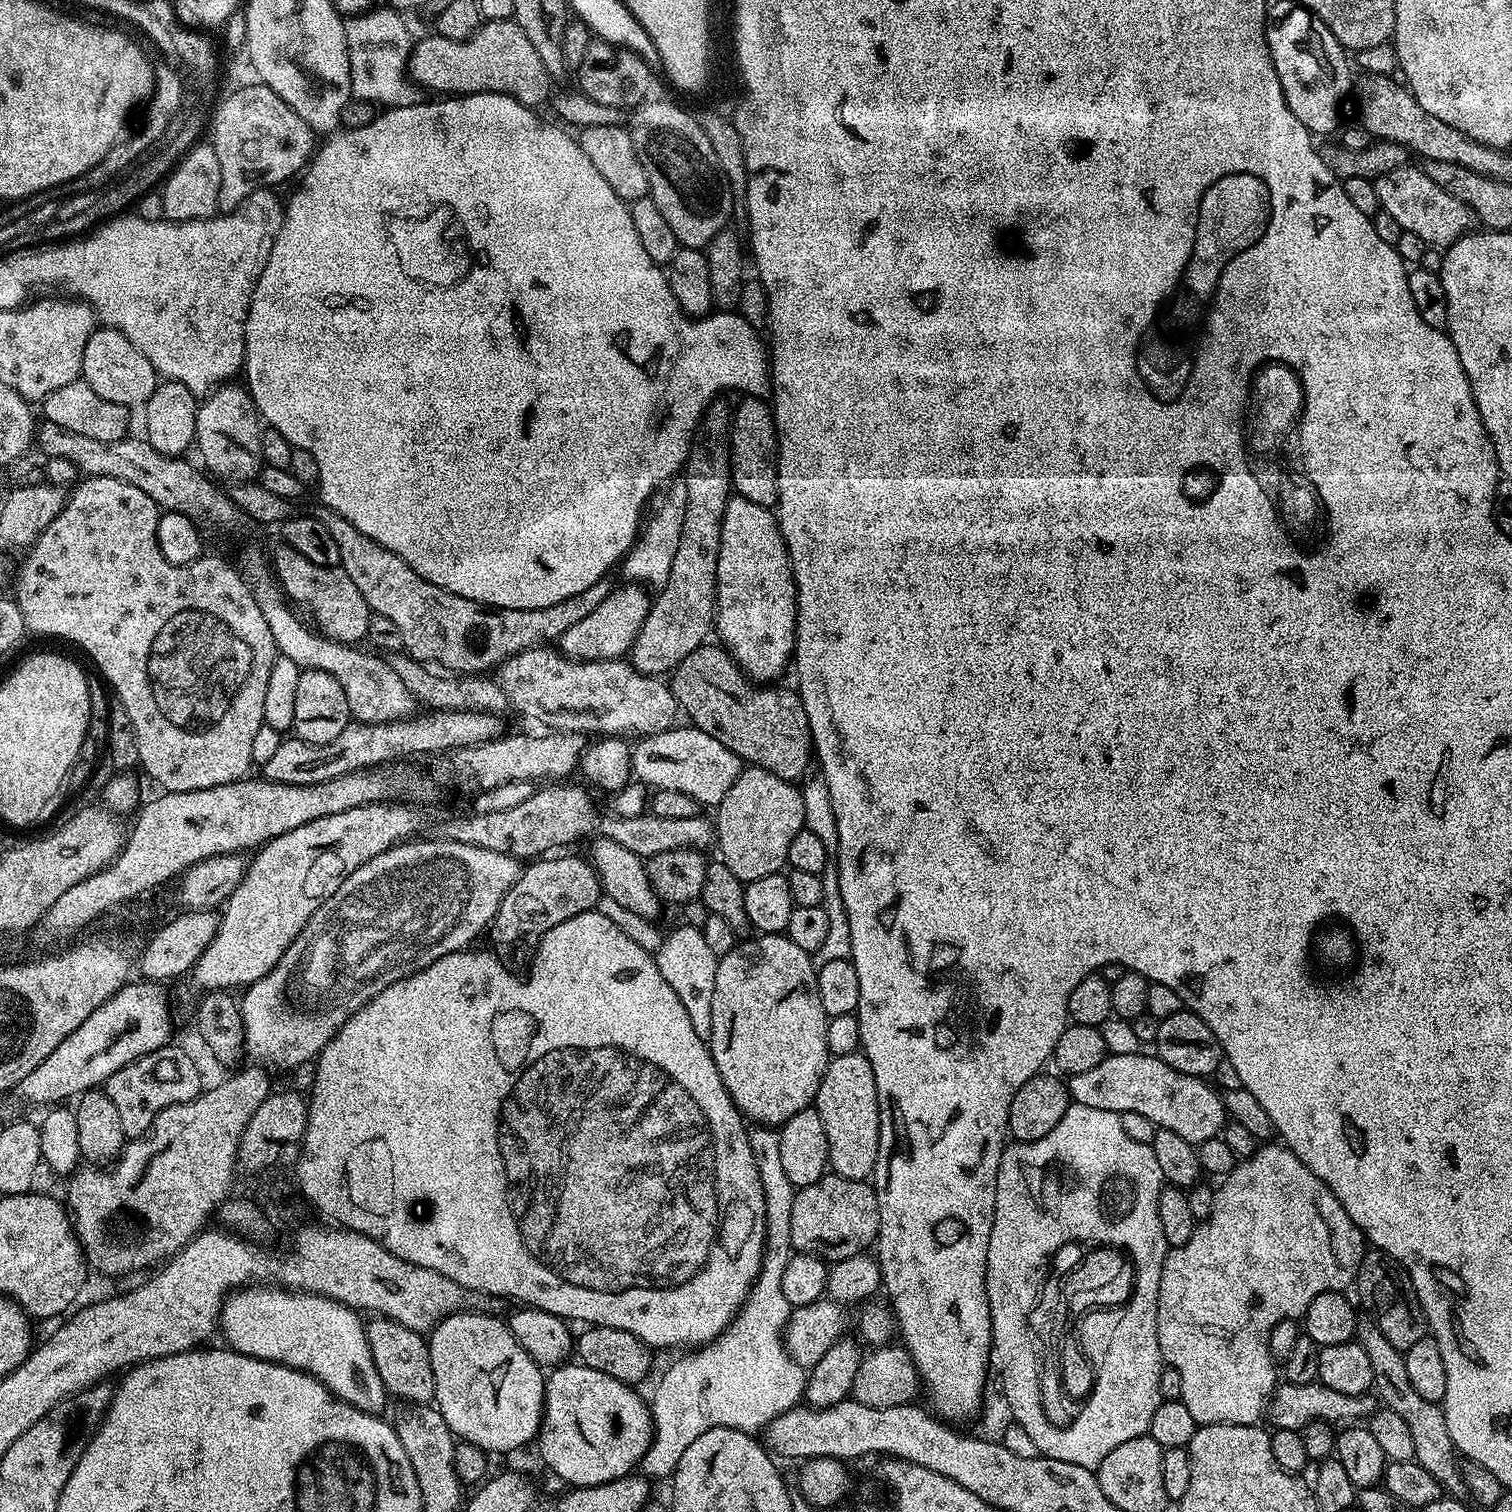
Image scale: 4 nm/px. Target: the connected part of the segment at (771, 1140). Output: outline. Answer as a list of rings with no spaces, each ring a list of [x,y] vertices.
[[[752,1126],[748,1128],[748,1141],[750,1154],[754,1154],[754,1166],[758,1166],[758,1178],[762,1178],[762,1192],[766,1198],[766,1230],[764,1231],[764,1257],[760,1263],[760,1273],[744,1299],[736,1317],[724,1329],[723,1334],[716,1337],[711,1344],[705,1344],[695,1350],[689,1351],[681,1360],[676,1360],[660,1376],[656,1389],[650,1395],[652,1409],[652,1445],[640,1459],[639,1471],[653,1481],[671,1477],[676,1471],[678,1462],[690,1446],[702,1434],[711,1428],[733,1428],[739,1432],[749,1434],[759,1433],[768,1427],[774,1418],[786,1414],[786,1410],[797,1407],[804,1400],[804,1382],[806,1370],[798,1366],[788,1353],[782,1335],[788,1320],[792,1316],[792,1303],[782,1292],[782,1274],[786,1274],[786,1266],[790,1266],[794,1255],[792,1239],[790,1238],[791,1208],[798,1189],[790,1182],[786,1170],[782,1166],[782,1146],[780,1134],[772,1126]]]

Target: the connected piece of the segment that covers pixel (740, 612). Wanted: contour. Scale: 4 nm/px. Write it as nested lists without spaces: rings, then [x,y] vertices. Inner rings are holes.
[[[735,494],[729,496],[726,502],[726,510],[722,518],[722,530],[720,531],[720,545],[718,546],[718,574],[716,575],[716,614],[714,617],[714,632],[719,643],[727,650],[729,656],[735,660],[737,667],[752,682],[776,682],[784,672],[784,667],[789,667],[796,651],[796,583],[792,577],[792,563],[788,557],[788,547],[780,533],[780,521],[777,520],[775,511],[763,508],[746,498]]]

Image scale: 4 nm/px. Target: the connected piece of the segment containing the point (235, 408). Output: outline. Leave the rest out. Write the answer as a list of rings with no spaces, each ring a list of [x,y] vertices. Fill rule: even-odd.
[[[229,382],[199,401],[194,444],[197,449],[200,447],[200,456],[205,464],[203,467],[213,477],[221,481],[228,480],[227,482],[252,482],[257,479],[262,467],[260,459],[262,424],[257,416],[256,405],[248,395],[247,387],[240,385],[239,388],[238,385],[239,383]]]

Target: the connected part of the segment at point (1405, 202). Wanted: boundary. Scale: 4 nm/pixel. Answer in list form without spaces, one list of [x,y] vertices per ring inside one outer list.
[[[1405,166],[1398,170],[1390,170],[1390,174],[1382,174],[1376,181],[1376,193],[1380,203],[1380,211],[1394,217],[1401,232],[1418,234],[1422,242],[1436,250],[1447,250],[1458,238],[1467,236],[1477,227],[1476,213],[1466,202],[1458,202],[1454,194],[1442,190],[1438,182],[1428,177],[1423,167]]]

